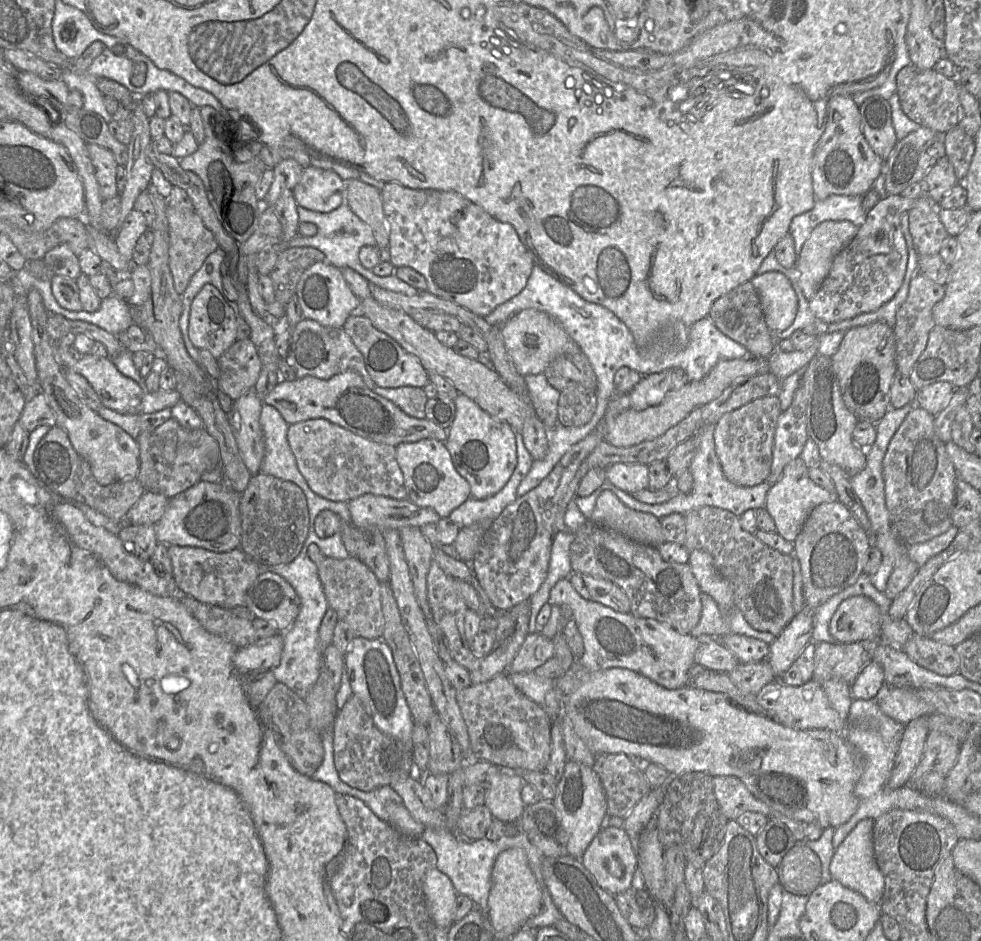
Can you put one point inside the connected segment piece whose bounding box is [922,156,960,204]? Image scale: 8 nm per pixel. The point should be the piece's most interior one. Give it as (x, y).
(941, 178)

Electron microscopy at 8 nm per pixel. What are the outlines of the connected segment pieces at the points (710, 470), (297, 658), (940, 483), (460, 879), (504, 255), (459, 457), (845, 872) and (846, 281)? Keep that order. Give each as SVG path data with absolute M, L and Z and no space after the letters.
M707 424L701 427L692 437L696 439L697 453L690 466L693 475L694 486L690 493L677 493L675 497L662 504L647 504L634 498L631 493L621 490L610 481L606 480L598 489L587 497L577 496L576 503L581 512L590 518L596 505L599 495L605 491L612 491L626 506L637 511L653 514L661 519L672 513L679 513L685 516L688 512L704 507L714 506L728 510L740 517L748 510L757 510L765 507L767 494L771 489L771 484L767 481L751 487L738 486L730 482L724 475L720 460L716 454L714 432L716 424Z
M315 520L313 525L309 525L307 539L299 555L294 560L287 564L277 564L266 567L260 566L261 572L274 572L284 578L295 590L300 600L300 610L294 623L286 631L280 632L283 637L281 659L279 665L271 671L277 682L287 685L303 700L305 700L309 694L320 674L322 652L318 644L318 631L328 608L328 602L319 579L316 563L309 558L308 549L312 544L315 544L324 556L336 559L349 557L343 544L340 531L336 532L331 537L320 538L315 532L314 523Z
M921 407L909 412L888 445L882 467L890 525L903 543L927 542L952 526L957 473L945 442L935 432L933 414Z
M493 817L492 824L485 838L480 840L464 838L459 833L451 832L447 825L442 828L425 827L421 835L421 838L430 844L436 853L436 869L450 878L457 894L468 896L475 905L475 908L479 909L484 915L487 914L488 897L491 889L491 874L494 863L498 855L509 848L521 848L525 852L529 866L541 887L541 909L547 906L549 902L553 902L542 874L542 859L544 856L530 843L526 833L520 827L519 820L515 824L517 833L514 836L509 836L507 835L509 824Z
M392 182L385 184L381 198L389 226L390 262L395 268L407 266L423 275L428 292L485 317L526 286L533 259L511 224L498 221L477 204L452 191L411 189Z
M459 393L454 403L456 415L448 429L445 446L457 472L469 482L471 497L491 497L507 484L517 466L516 431L509 423L492 417L464 394Z
M871 818L863 819L851 830L838 848L836 848L829 870L833 880L858 892L871 903L879 905L883 896L885 882L874 856L874 821Z
M899 195L882 197L870 211L851 243L833 259L827 277L809 307L825 323L853 318L878 309L888 302L902 285L908 262L908 249L901 230L900 217L908 212L915 199Z

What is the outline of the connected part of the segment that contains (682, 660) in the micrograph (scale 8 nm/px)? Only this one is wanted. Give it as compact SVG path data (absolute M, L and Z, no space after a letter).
M569 578L560 579L555 584L551 589L548 603L558 606L567 604L571 607L574 619L583 637L585 652L577 661L574 657L574 663L569 671L557 679L543 678L534 672L507 672L510 681L516 688L540 706L543 706L545 696L551 689L557 687L567 696L583 683L584 675L587 675L587 673L613 667L635 671L667 689L678 689L687 685L688 672L695 665L694 657L698 649L698 641L692 635L680 634L672 627L655 619L636 617L632 613L616 612L599 602L587 600L575 590Z

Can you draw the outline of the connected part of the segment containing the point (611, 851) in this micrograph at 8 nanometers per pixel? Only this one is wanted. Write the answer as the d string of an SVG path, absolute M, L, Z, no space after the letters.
M623 828L601 829L580 858L585 868L593 875L597 884L613 896L631 887L638 858L628 833Z

